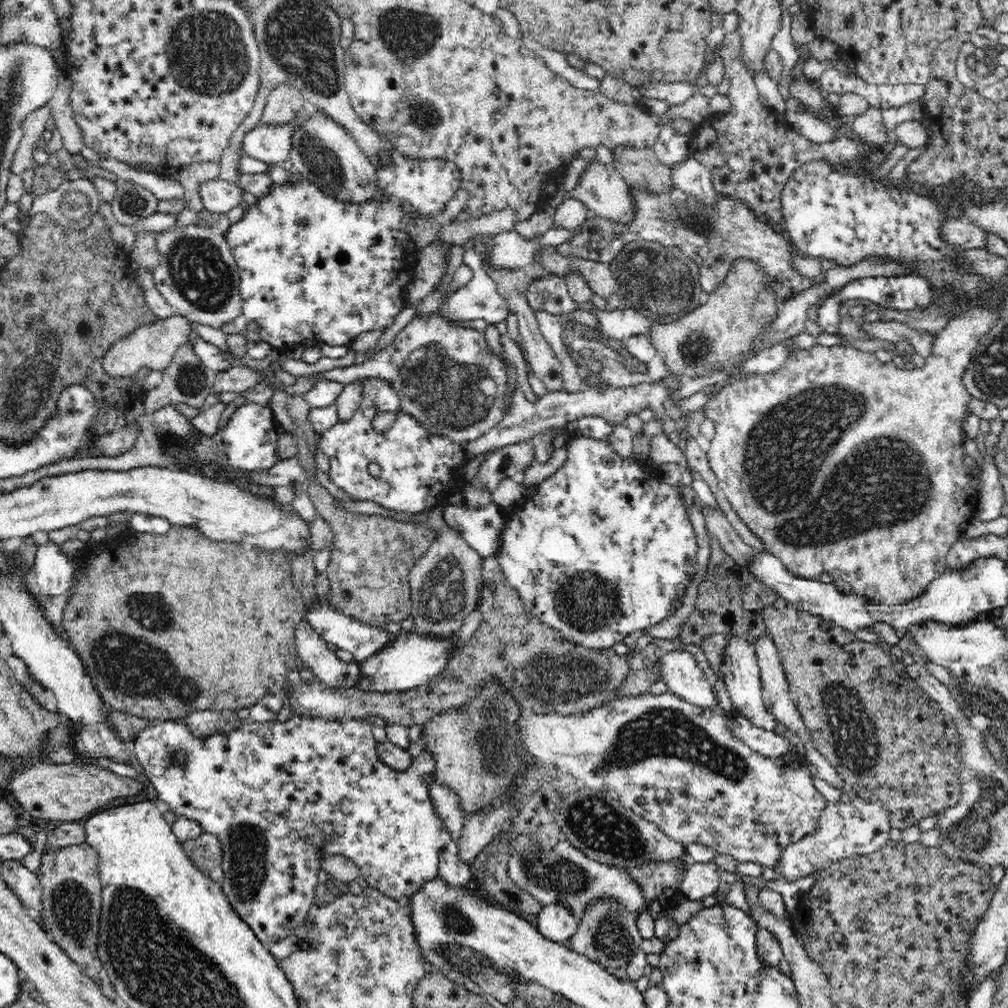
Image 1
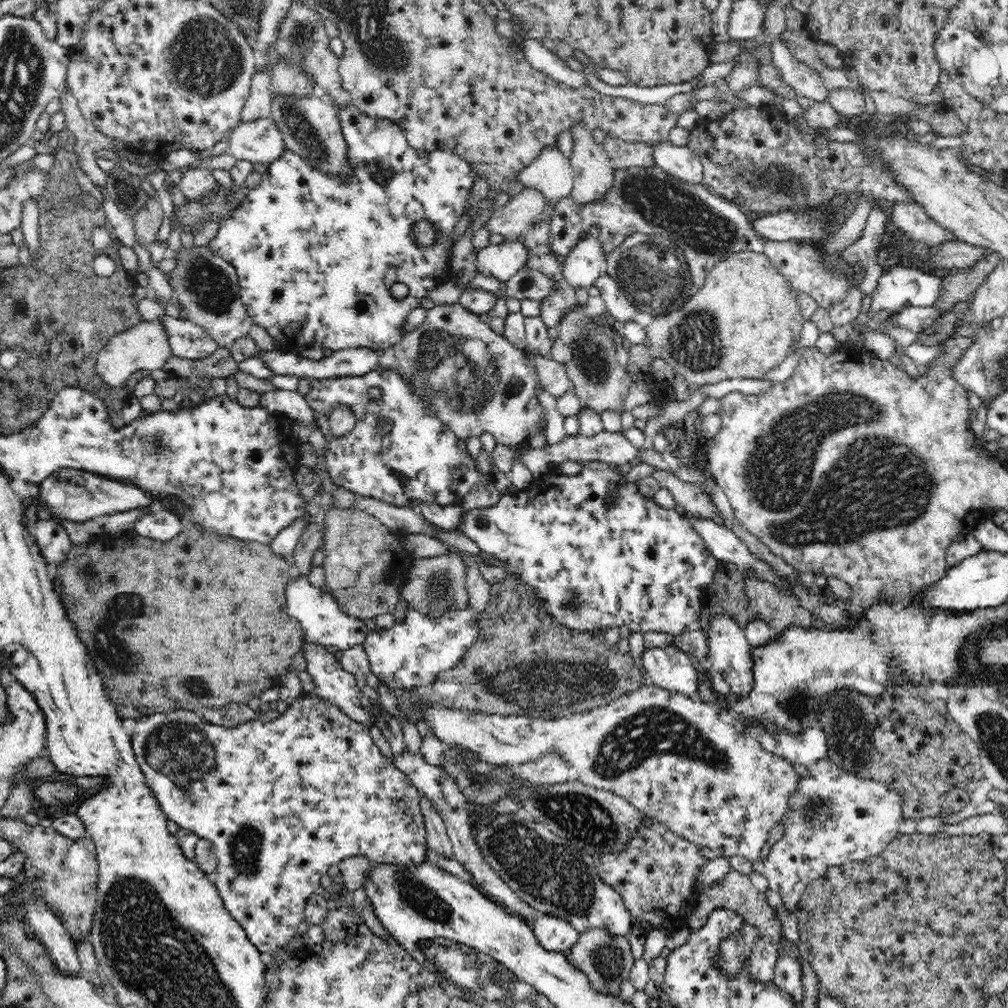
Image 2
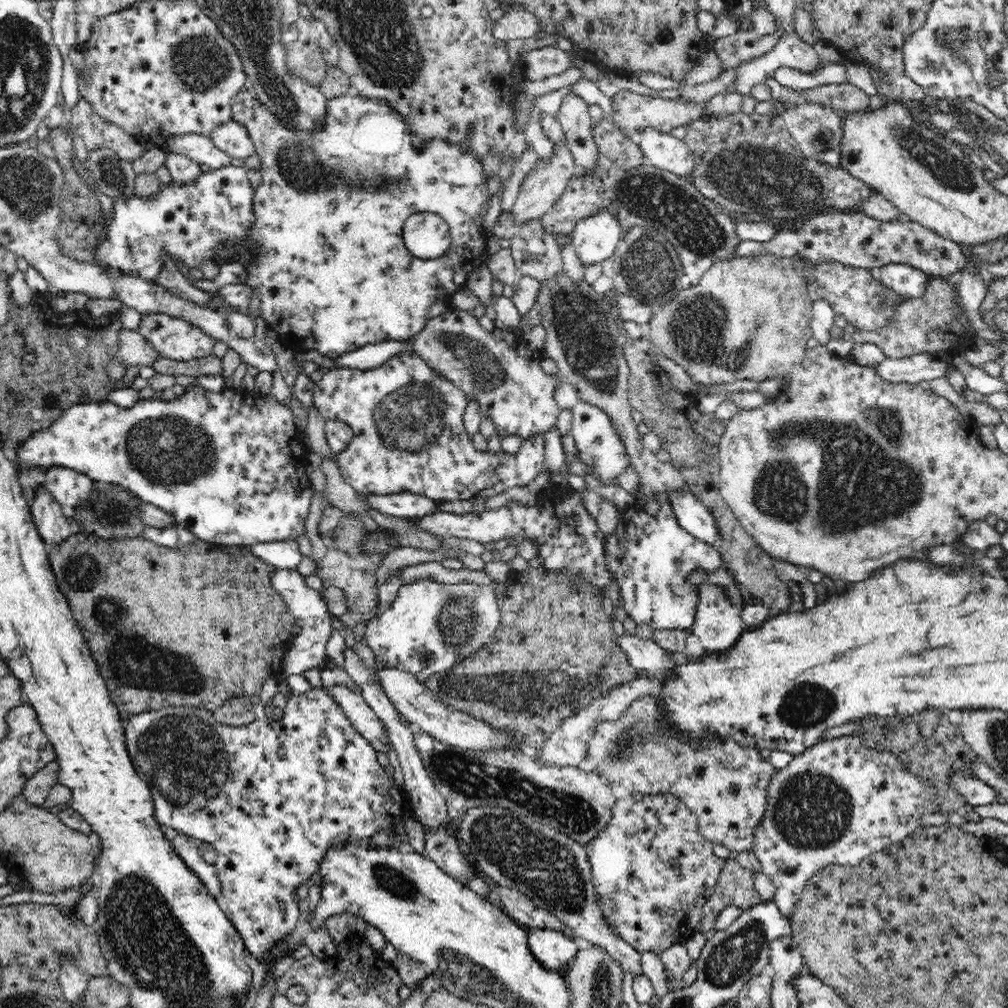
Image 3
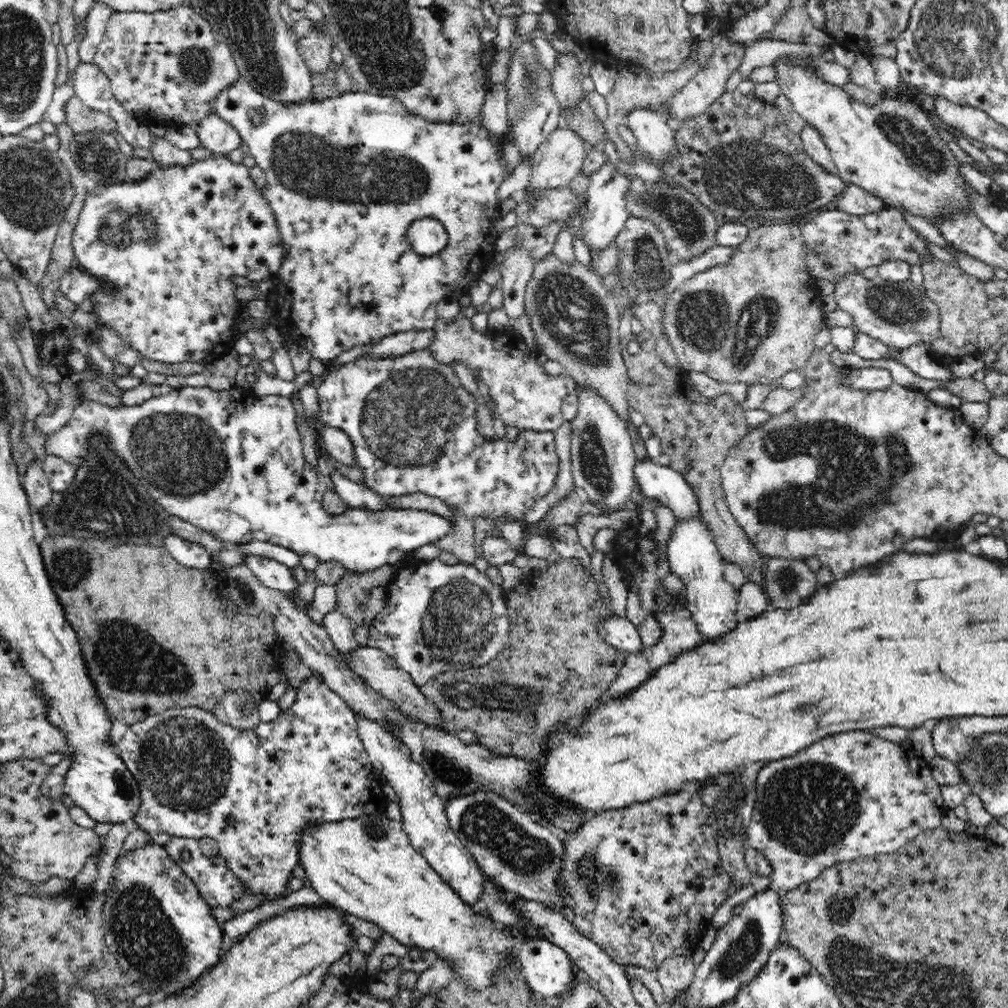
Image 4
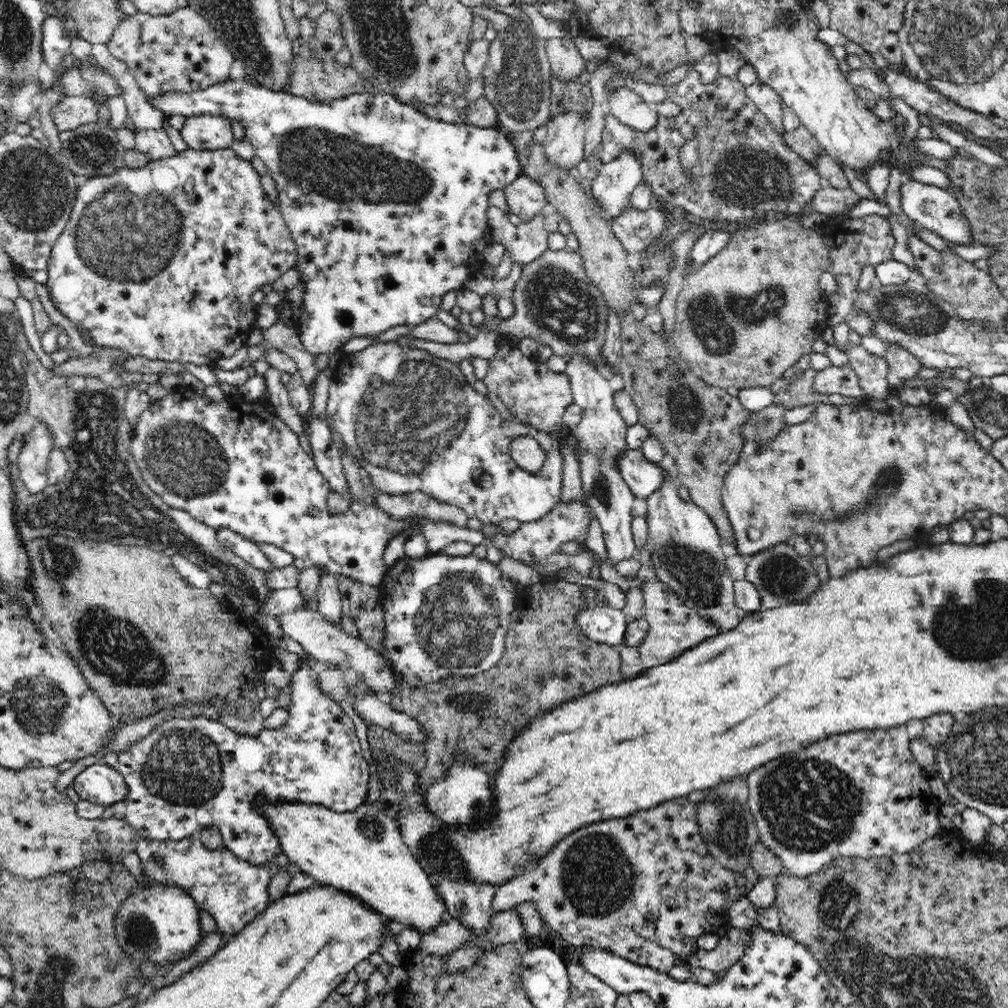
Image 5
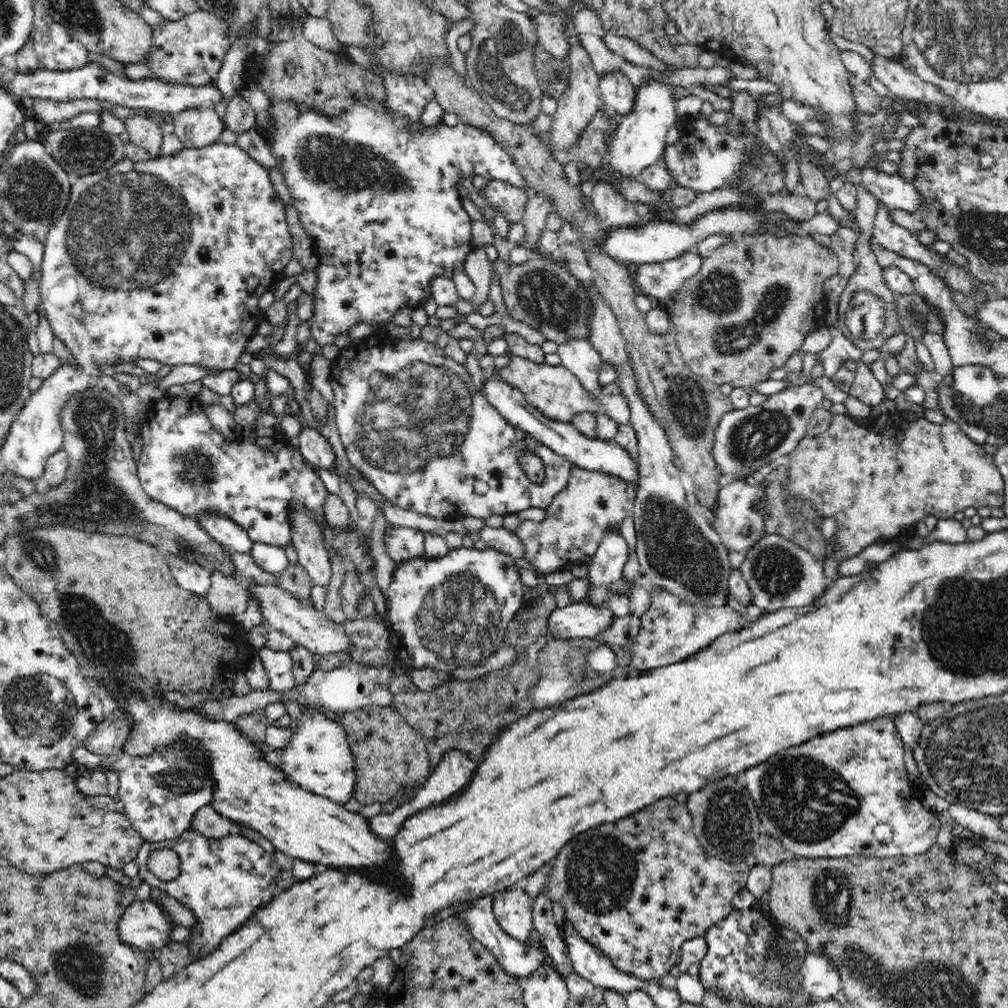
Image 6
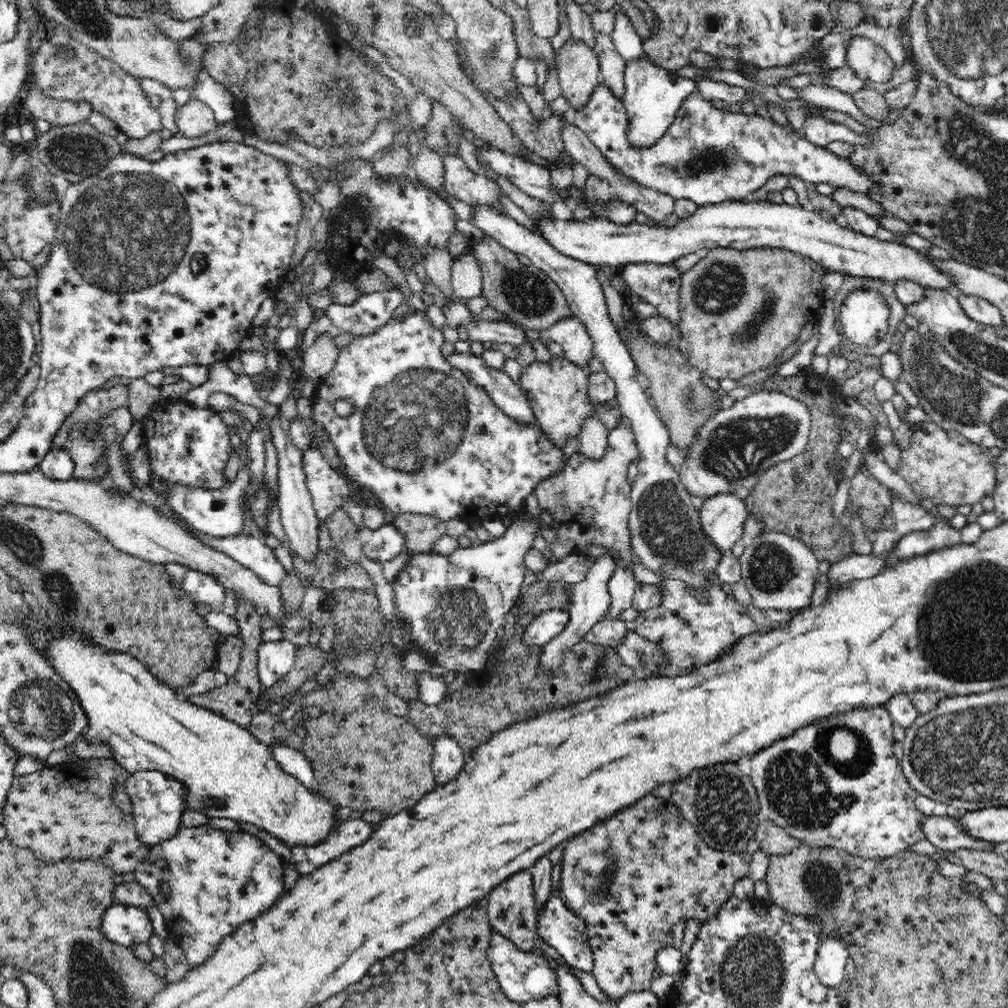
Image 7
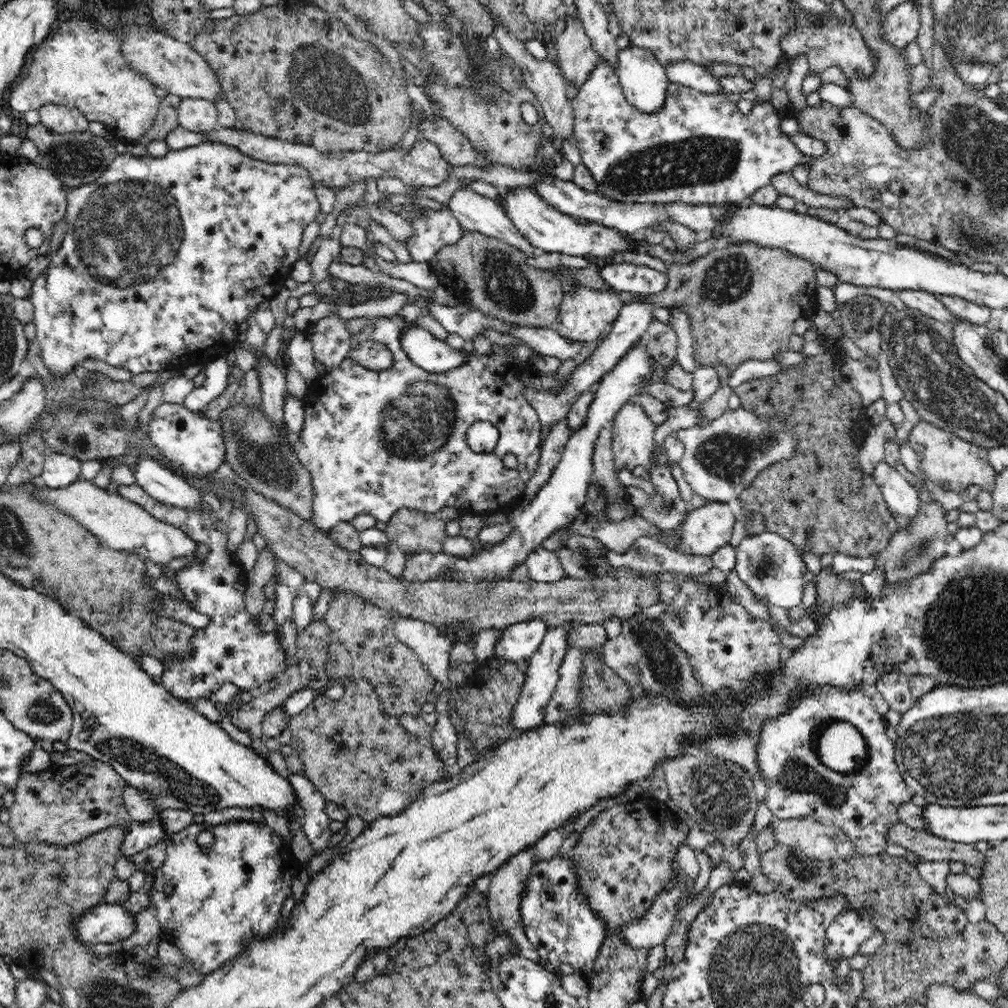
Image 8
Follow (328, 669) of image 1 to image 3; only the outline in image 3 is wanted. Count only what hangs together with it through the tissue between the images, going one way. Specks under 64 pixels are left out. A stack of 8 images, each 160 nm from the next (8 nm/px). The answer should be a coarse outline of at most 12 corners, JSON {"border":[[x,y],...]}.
{"border":[[323,687],[347,720],[386,754],[390,739],[359,692]]}

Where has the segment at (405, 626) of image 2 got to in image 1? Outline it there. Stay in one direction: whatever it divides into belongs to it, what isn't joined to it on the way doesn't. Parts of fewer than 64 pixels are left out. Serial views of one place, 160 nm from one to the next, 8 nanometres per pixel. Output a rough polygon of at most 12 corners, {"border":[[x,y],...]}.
{"border":[[400,634],[359,664],[352,687],[420,686],[447,664],[448,644]]}

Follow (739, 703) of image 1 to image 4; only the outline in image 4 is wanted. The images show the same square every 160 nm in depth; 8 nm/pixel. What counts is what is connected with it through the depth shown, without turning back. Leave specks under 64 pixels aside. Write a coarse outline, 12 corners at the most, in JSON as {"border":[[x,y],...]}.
{"border":[[701,517],[678,519],[669,563],[699,634],[712,643],[742,617]]}

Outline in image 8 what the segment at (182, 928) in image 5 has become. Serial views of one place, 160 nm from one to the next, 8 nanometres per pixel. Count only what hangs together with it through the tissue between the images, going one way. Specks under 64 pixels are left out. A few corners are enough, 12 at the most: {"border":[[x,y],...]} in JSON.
{"border":[[101,902],[76,933],[91,946],[128,938],[134,912]]}

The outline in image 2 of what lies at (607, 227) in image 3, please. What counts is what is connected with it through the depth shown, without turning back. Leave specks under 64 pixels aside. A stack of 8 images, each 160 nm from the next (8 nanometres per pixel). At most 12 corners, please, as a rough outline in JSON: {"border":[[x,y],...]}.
{"border":[[592,228],[565,256],[562,277],[588,290],[605,271],[606,256]]}

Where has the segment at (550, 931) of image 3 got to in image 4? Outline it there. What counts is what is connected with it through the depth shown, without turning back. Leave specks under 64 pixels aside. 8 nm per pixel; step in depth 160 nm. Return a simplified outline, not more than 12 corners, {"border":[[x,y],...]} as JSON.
{"border":[[542,936],[518,948],[520,976],[542,996],[562,996],[576,974]]}

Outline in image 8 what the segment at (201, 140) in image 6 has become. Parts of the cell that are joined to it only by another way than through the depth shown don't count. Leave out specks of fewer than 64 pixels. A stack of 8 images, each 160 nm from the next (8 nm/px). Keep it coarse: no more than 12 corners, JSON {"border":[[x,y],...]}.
{"border":[[185,98],[177,107],[179,126],[207,134],[218,129],[211,101]]}

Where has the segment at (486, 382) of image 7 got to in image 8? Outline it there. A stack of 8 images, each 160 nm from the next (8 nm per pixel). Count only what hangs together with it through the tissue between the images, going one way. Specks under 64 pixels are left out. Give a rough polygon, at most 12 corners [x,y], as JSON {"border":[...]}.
{"border":[[415,326],[406,353],[429,372],[459,367],[465,353]]}

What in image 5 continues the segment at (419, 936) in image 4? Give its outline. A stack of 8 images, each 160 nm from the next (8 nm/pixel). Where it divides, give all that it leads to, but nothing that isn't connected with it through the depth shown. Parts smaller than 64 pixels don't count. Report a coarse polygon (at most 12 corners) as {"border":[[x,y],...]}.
{"border":[[255,806],[317,886],[422,934],[449,919],[398,821]]}

